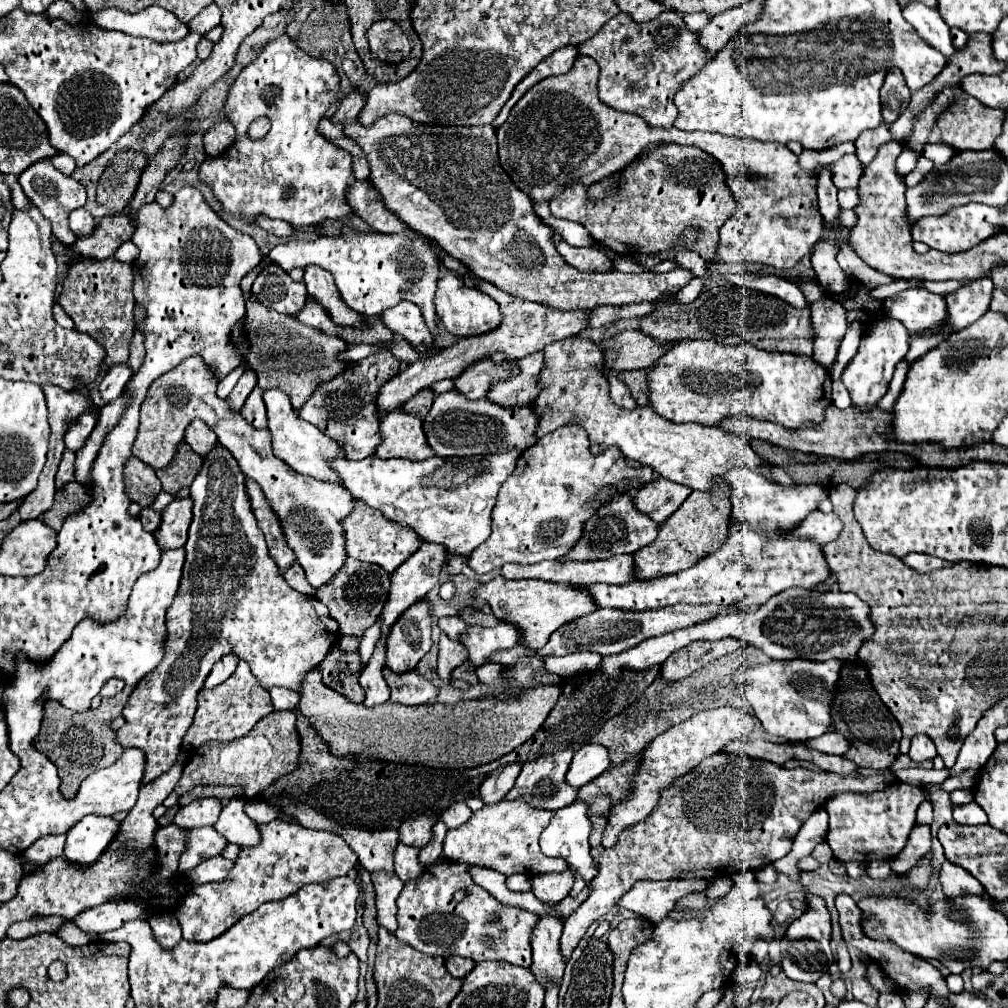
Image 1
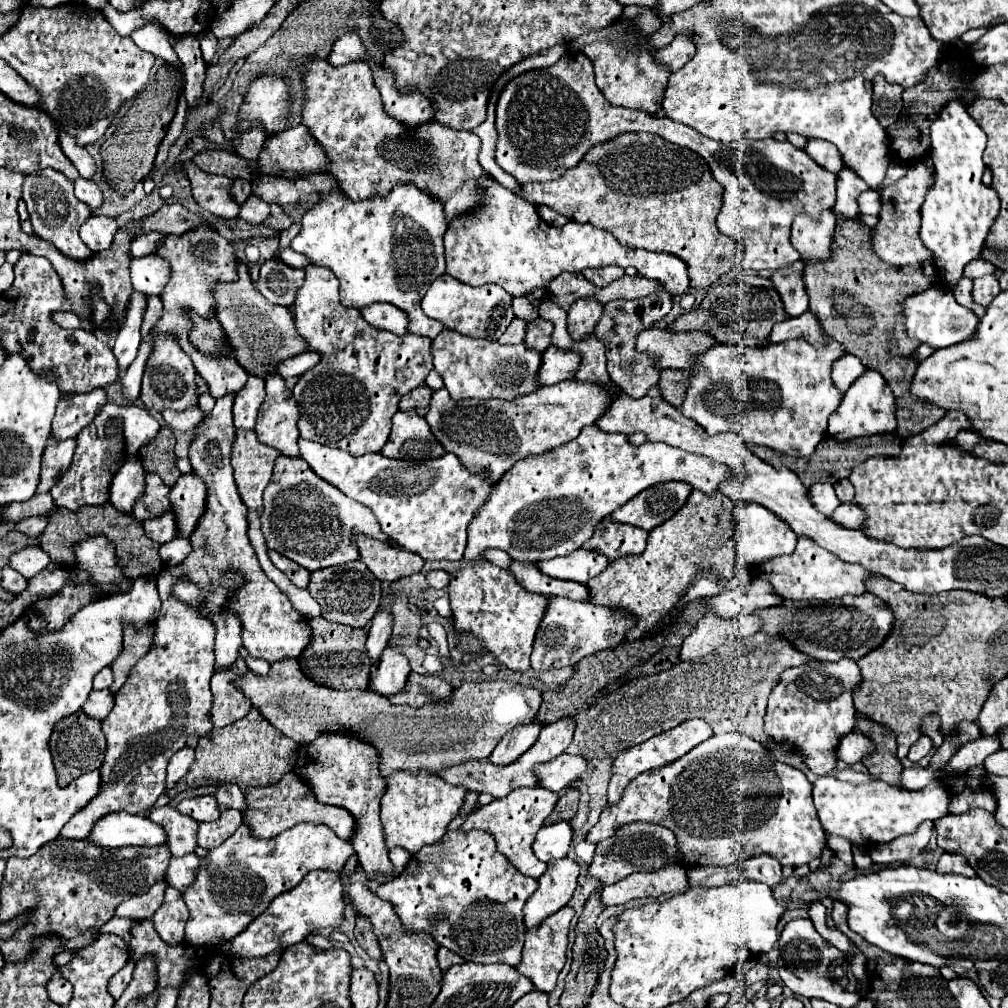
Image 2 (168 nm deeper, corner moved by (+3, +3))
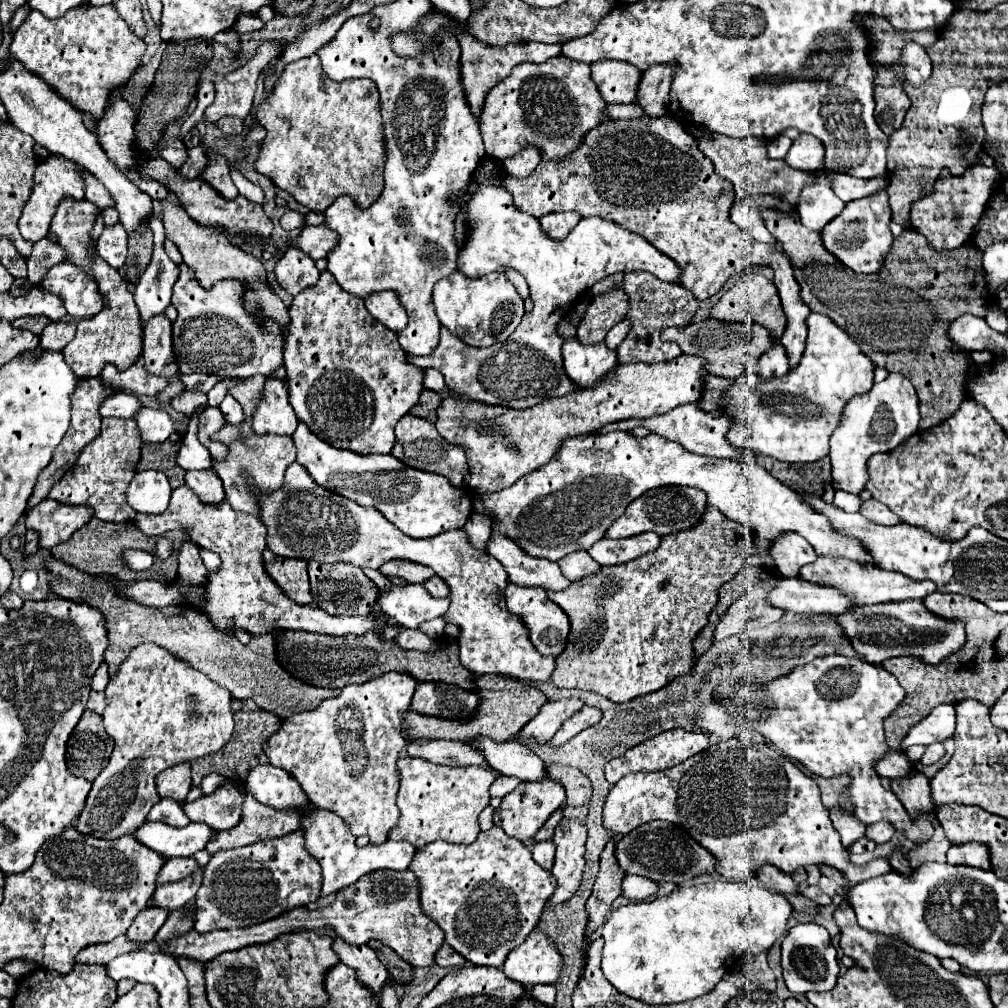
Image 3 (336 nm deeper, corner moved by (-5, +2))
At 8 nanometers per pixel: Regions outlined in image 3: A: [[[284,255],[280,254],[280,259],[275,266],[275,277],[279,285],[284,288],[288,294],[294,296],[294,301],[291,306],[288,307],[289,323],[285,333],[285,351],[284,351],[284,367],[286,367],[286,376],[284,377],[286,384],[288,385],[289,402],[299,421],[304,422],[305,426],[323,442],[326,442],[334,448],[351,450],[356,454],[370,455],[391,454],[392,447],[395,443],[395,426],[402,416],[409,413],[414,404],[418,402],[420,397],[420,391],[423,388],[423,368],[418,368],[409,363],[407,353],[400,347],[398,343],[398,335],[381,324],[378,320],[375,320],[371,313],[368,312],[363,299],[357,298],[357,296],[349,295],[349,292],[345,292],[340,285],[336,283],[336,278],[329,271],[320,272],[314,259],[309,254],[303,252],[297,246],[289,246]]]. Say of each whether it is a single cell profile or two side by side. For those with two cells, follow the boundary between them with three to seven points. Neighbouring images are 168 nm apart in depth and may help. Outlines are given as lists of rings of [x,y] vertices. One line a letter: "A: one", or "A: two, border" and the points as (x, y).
A: two, border (321, 272), (313, 285), (306, 287), (294, 296)

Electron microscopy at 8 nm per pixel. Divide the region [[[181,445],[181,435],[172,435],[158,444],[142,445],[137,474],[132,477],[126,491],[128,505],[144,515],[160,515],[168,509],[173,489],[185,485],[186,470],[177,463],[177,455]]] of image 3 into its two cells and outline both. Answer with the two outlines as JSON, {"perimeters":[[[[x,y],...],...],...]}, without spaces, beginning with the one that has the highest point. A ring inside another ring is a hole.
{"perimeters":[[[[172,435],[158,444],[142,445],[137,472],[158,470],[167,476],[172,489],[185,485],[186,470],[177,463],[177,455],[181,445],[181,435]]],[[[144,470],[132,477],[126,491],[128,505],[144,515],[160,515],[168,509],[173,492],[164,472]]]]}

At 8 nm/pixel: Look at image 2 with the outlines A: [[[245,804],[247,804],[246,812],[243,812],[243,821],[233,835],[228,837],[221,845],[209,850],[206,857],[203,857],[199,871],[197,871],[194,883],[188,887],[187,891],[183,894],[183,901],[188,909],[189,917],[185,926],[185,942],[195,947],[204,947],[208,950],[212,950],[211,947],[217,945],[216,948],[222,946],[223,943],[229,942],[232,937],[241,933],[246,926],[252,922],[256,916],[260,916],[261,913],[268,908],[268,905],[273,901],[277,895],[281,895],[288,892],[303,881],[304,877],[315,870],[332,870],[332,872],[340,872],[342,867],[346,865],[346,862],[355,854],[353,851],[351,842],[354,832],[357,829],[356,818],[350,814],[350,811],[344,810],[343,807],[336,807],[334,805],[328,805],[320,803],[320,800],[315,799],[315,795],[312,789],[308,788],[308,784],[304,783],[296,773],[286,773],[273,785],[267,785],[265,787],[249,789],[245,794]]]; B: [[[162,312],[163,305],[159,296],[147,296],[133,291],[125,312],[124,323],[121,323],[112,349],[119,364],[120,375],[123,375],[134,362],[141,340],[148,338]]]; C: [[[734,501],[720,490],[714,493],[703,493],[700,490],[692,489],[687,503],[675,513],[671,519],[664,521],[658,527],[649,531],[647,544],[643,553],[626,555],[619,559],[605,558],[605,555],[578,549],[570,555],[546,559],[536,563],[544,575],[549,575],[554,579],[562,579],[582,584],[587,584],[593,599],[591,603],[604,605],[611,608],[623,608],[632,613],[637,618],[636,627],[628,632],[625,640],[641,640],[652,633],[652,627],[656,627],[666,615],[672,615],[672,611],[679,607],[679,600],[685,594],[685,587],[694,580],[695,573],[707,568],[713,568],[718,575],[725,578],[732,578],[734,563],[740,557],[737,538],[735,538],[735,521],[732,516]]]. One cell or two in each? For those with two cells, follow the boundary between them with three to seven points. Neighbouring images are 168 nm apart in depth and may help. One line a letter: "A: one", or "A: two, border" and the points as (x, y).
A: two, border (244, 822), (256, 837), (267, 838), (296, 823), (311, 821), (326, 824), (350, 842)
B: two, border (147, 296), (144, 299), (142, 321), (139, 328), (141, 339)
C: two, border (611, 561), (605, 569), (591, 578), (587, 584)

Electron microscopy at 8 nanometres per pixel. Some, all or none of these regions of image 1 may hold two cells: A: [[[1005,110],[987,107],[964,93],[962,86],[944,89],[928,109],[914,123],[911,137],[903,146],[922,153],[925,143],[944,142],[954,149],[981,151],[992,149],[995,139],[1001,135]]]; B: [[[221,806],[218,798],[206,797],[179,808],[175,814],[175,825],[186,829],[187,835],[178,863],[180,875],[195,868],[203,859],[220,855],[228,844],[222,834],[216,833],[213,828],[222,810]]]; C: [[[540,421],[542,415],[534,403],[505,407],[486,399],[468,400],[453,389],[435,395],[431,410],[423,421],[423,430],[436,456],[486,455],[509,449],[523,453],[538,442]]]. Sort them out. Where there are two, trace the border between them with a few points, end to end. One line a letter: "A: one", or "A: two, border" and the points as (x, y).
A: one
B: two, border (212, 826), (201, 825), (185, 828)
C: one

